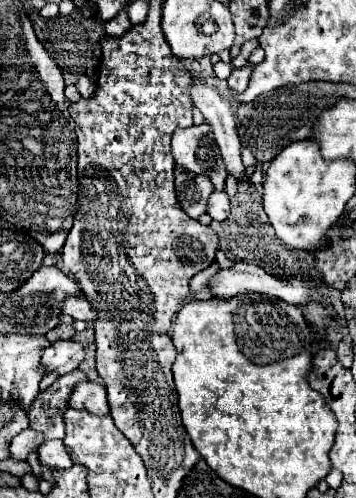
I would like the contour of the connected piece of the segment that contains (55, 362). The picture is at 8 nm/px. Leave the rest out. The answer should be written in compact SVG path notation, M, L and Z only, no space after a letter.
M55 341L51 347L43 349L43 365L47 365L47 371L57 371L59 375L77 369L83 359L85 351L75 341Z

